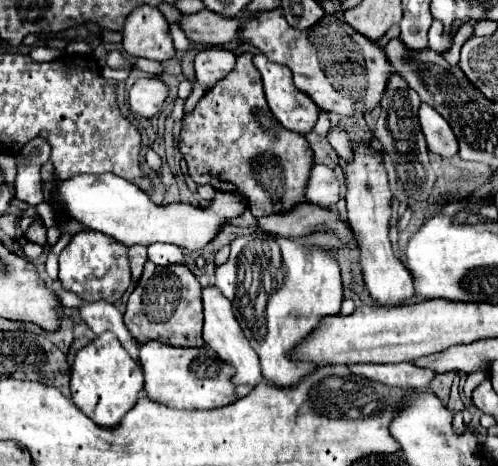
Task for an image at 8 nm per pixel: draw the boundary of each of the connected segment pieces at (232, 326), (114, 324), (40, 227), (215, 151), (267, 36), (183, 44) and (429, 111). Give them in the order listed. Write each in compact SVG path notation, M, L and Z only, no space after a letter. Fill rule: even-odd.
M215 286L203 288L201 298L203 298L203 312L205 312L203 340L205 340L205 344L211 350L215 350L219 354L221 360L229 362L235 368L233 384L251 384L251 386L257 386L257 384L265 382L263 376L261 376L261 368L259 368L259 356L249 346L249 340L245 338L245 334L243 334L243 330L241 330L241 326L239 326L239 322L237 322L237 318L233 314L233 308L231 308L229 300Z
M99 300L99 302L85 302L81 308L79 308L79 314L81 314L81 320L99 336L101 332L113 332L117 336L117 340L121 340L123 348L127 348L127 352L131 354L131 358L139 362L139 356L137 356L137 348L141 344L137 344L137 340L133 340L133 336L129 336L129 330L125 328L123 324L123 314L109 302L105 300Z
M35 218L33 224L23 232L23 236L25 236L29 242L35 242L35 244L45 246L45 240L47 240L47 228L45 228L43 220L41 220L41 218Z
M251 52L241 54L235 68L211 90L207 90L193 112L183 116L179 150L189 166L189 176L195 184L209 184L215 190L243 194L255 218L289 212L305 200L305 180L309 180L309 168L313 168L313 150L305 136L285 130L281 122L271 114L263 94L261 74L253 66Z
M281 10L253 14L239 32L239 40L261 50L271 62L287 66L301 92L305 92L321 110L339 116L351 118L375 110L381 102L381 92L385 92L385 80L393 74L383 48L331 14L325 14L313 28L303 32L291 28ZM255 20L259 24L257 34Z
M179 24L170 25L170 34L173 34L173 43L176 51L189 50L193 44L187 40L187 36L183 34L183 30L179 30Z
M421 104L419 110L419 122L427 140L427 146L435 154L457 154L457 140L451 130L451 126L445 122L445 118L435 112L429 104Z

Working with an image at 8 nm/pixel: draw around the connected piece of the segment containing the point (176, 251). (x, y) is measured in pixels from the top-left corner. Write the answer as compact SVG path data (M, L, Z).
M153 244L147 248L147 258L157 266L171 266L183 260L183 250L173 244Z

